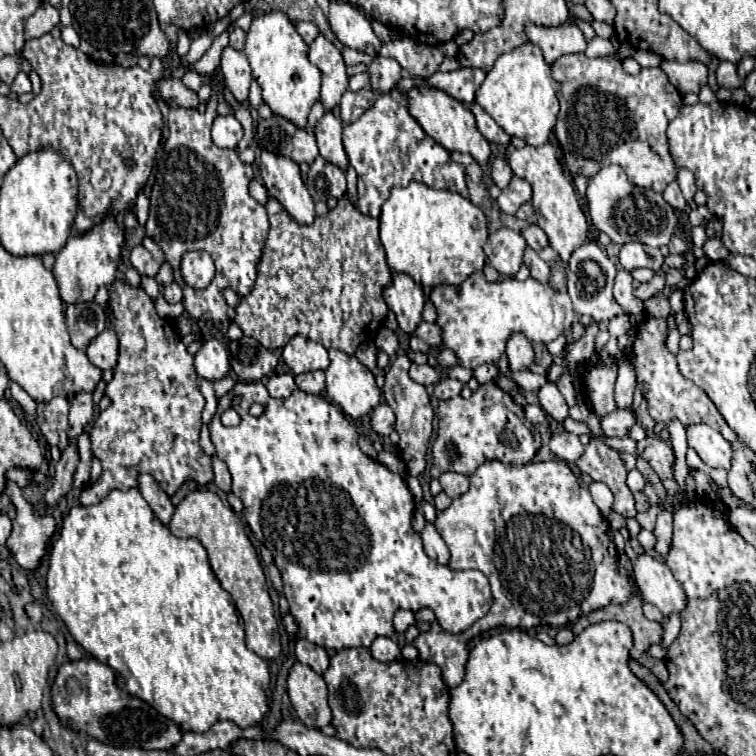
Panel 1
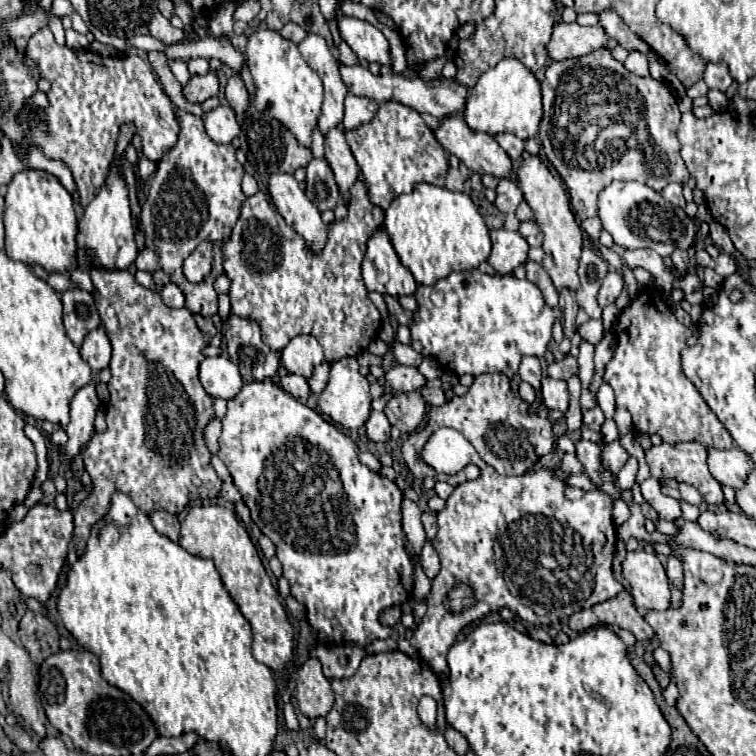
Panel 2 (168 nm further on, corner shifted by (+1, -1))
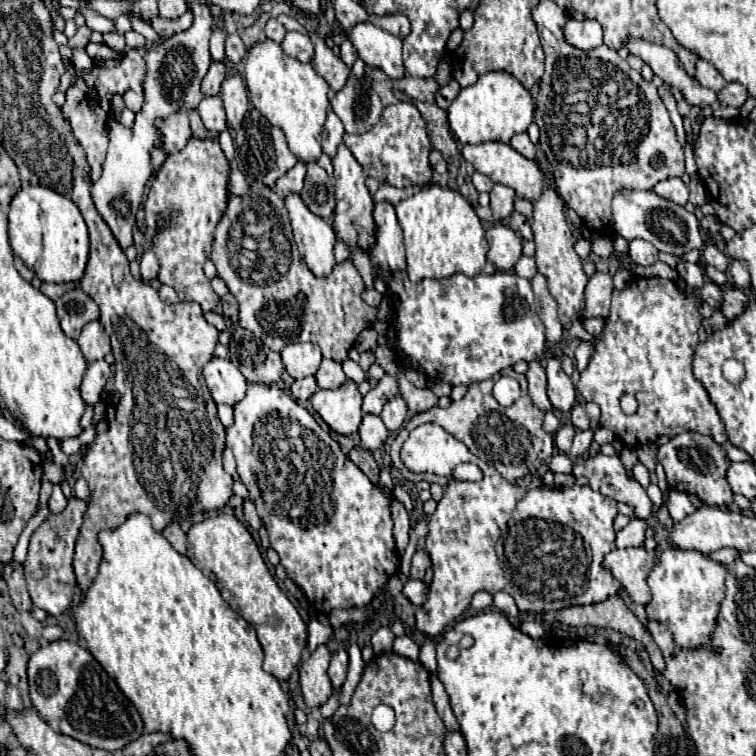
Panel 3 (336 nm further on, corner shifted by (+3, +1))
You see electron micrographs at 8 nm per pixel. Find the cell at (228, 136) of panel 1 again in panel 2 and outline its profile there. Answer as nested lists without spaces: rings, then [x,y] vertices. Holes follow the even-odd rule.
[[[219,104],[217,108],[203,112],[203,124],[209,138],[217,144],[229,144],[235,136],[239,136],[235,112],[227,104]]]

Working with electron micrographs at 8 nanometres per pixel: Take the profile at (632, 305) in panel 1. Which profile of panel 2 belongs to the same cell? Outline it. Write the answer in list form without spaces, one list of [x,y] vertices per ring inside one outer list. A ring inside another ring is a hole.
[[[609,270],[607,276],[603,278],[601,288],[599,288],[599,296],[597,296],[599,306],[605,308],[607,304],[613,304],[619,298],[621,290],[623,290],[623,276],[621,276],[621,272]]]

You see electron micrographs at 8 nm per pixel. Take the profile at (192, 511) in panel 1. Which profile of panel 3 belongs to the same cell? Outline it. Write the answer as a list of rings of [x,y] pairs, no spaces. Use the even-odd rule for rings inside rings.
[[[219,512],[209,516],[189,528],[187,558],[217,584],[225,602],[254,627],[265,654],[263,670],[273,674],[277,680],[287,680],[299,664],[307,644],[307,626],[301,620],[297,608],[287,600],[269,574],[247,528],[233,514]]]

